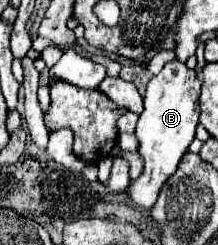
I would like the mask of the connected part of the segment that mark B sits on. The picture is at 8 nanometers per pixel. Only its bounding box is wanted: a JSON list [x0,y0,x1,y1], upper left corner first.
[127,62,199,210]

